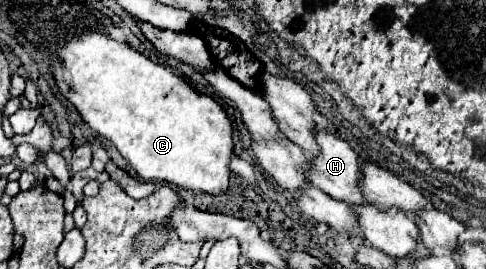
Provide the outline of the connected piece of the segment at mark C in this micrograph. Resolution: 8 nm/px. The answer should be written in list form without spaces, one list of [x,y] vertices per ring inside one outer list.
[[[84,32],[72,36],[64,46],[58,48],[60,70],[52,68],[62,96],[80,112],[80,118],[96,130],[100,136],[108,138],[124,160],[142,176],[144,180],[160,180],[180,188],[222,194],[228,190],[230,180],[230,156],[232,152],[232,124],[222,106],[206,94],[192,90],[188,82],[172,74],[166,66],[154,64],[132,46],[112,40],[100,32]]]

